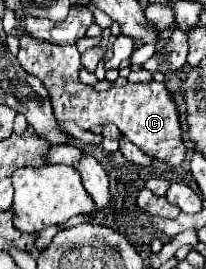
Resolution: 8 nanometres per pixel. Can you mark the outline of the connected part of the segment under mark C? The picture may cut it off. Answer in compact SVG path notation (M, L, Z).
M20 37L18 61L22 69L38 77L48 89L56 121L74 121L86 131L102 123L114 123L120 133L128 137L148 157L158 159L170 167L176 167L184 161L186 145L182 141L178 113L164 83L126 83L124 87L112 87L112 91L96 93L90 85L84 85L78 79L82 61L76 45L60 47L46 41L32 41L30 37Z

